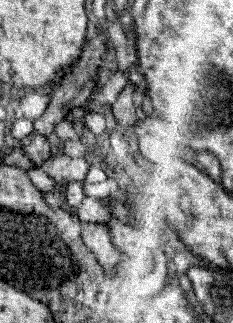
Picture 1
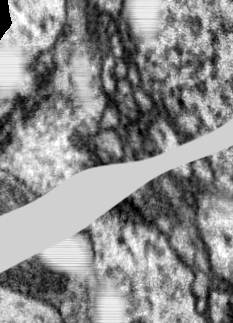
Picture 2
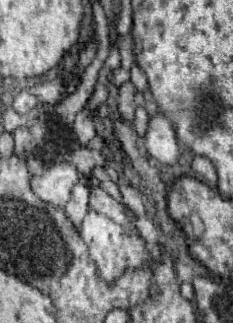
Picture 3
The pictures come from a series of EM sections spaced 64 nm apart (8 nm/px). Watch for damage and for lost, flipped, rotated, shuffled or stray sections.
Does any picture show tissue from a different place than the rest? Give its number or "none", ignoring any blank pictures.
none

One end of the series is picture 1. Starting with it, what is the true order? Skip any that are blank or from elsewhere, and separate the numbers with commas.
1, 3, 2

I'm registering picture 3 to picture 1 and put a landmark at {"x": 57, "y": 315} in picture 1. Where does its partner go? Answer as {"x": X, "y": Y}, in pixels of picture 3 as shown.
{"x": 58, "y": 306}

